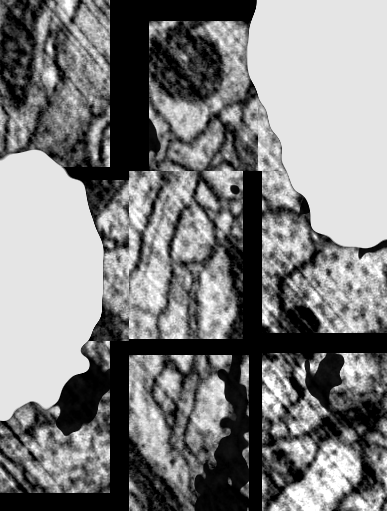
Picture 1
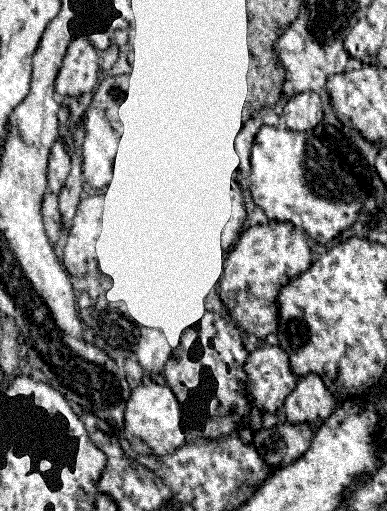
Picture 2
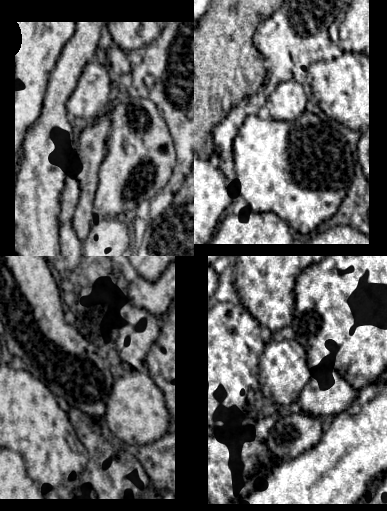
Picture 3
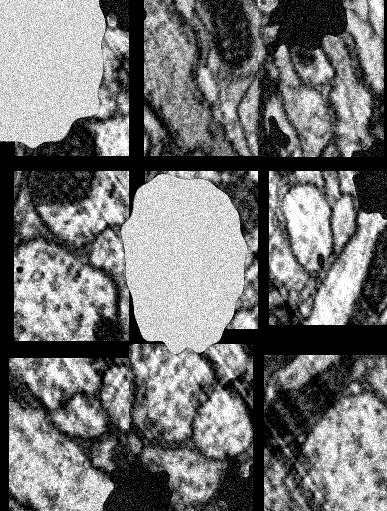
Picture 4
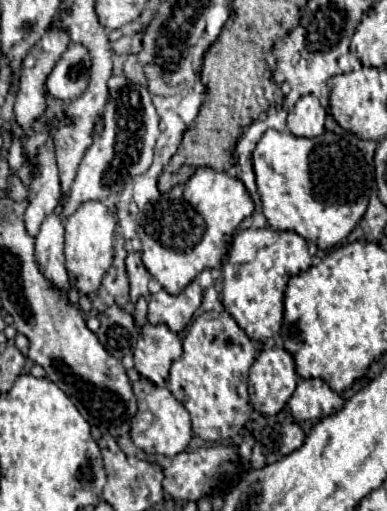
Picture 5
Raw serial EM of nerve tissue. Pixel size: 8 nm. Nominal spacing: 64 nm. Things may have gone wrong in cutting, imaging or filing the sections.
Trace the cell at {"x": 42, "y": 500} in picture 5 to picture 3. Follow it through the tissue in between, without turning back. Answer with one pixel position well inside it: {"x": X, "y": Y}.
{"x": 28, "y": 462}

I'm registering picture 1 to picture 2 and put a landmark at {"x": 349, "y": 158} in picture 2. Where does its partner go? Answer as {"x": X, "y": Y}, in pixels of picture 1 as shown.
{"x": 103, "y": 338}

